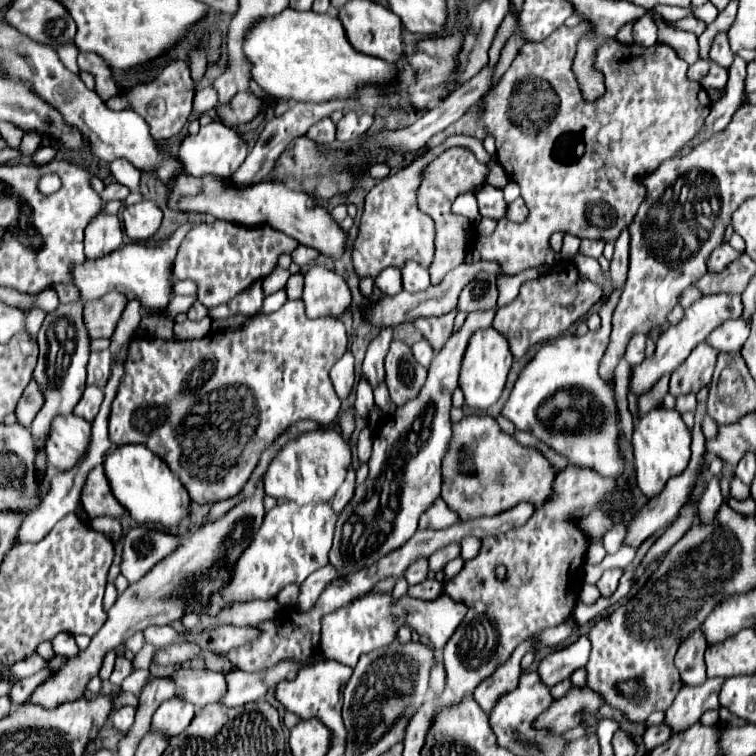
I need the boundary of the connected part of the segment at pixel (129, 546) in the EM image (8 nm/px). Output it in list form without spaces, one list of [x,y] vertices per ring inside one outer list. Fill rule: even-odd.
[[[145,524],[135,526],[125,536],[121,574],[129,580],[129,584],[143,578],[161,558],[173,554],[173,550],[181,544],[181,538],[169,532],[153,530]]]

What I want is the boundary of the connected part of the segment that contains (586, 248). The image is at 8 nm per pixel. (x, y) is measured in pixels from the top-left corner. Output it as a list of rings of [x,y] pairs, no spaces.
[[[583,240],[577,254],[591,256],[591,258],[599,258],[603,254],[603,246],[605,246],[603,240]]]

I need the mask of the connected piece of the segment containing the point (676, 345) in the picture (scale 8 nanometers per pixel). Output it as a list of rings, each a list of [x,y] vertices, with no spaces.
[[[711,294],[711,296],[703,296],[699,298],[695,304],[691,304],[685,310],[685,318],[675,324],[669,326],[661,338],[657,340],[657,348],[655,354],[651,358],[645,358],[641,364],[637,364],[633,368],[633,378],[631,378],[631,390],[635,394],[643,394],[647,390],[651,390],[655,386],[655,382],[665,374],[665,372],[673,372],[693,350],[693,346],[697,346],[699,342],[703,342],[721,322],[729,320],[729,318],[739,318],[743,314],[743,302],[741,296],[737,294]]]

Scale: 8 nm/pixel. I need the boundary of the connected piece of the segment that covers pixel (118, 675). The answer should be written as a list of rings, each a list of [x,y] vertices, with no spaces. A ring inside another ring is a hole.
[[[117,658],[117,662],[115,662],[115,670],[113,670],[113,674],[111,674],[111,684],[115,684],[115,686],[121,686],[121,682],[127,678],[127,676],[131,676],[135,672],[135,668],[133,668],[133,662],[131,660],[127,660],[127,658]]]

